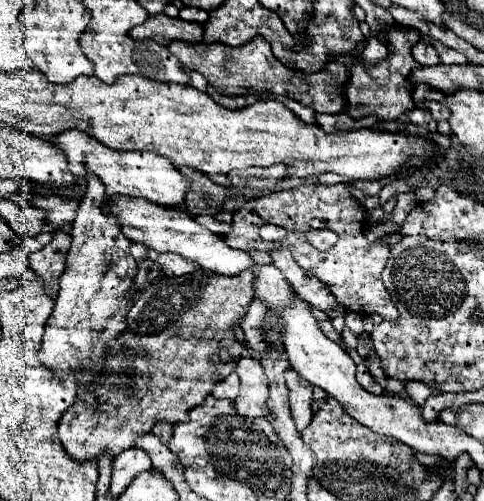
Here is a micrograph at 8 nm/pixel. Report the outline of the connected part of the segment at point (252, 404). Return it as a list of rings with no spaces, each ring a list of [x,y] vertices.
[[[240,357],[236,361],[236,375],[240,377],[240,393],[236,397],[236,411],[242,417],[254,419],[268,413],[268,381],[264,369],[254,357]]]

